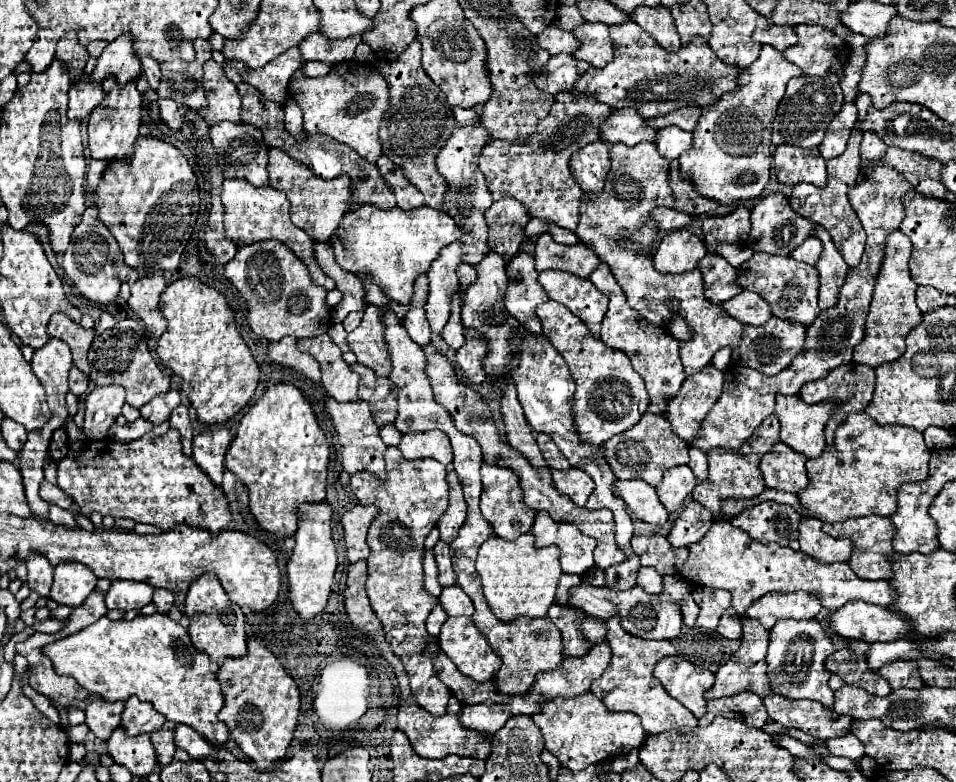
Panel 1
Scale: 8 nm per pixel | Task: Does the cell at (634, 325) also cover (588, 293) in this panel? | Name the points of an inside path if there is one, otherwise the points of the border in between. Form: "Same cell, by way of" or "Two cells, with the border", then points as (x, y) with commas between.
Two cells, with the border (589, 278), (591, 283), (601, 293), (604, 293), (609, 300), (608, 311), (602, 322), (600, 339)

